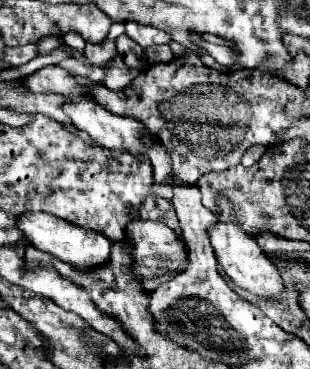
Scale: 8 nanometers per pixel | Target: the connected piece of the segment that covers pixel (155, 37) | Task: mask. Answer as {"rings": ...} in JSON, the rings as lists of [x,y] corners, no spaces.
{"rings":[[[134,21],[125,22],[126,34],[136,43],[146,48],[148,45],[158,45],[158,43],[170,43],[168,35],[164,31],[158,31],[151,26],[140,25]]]}

